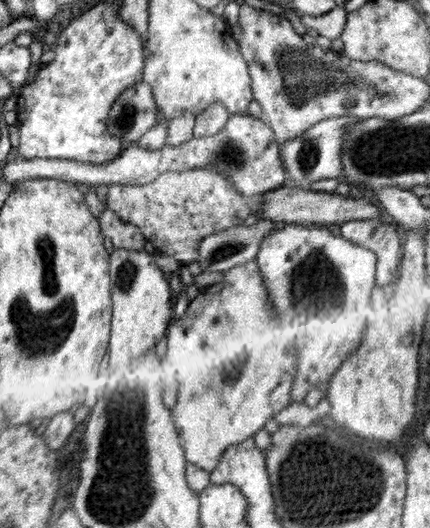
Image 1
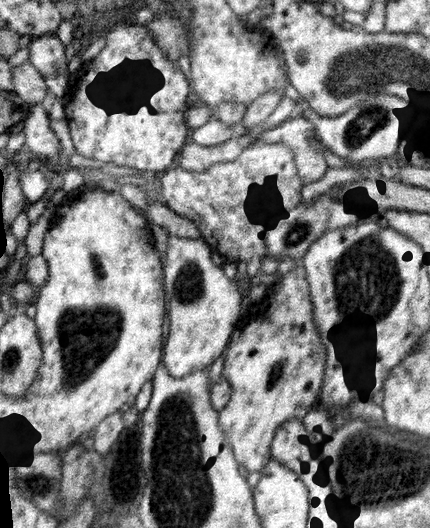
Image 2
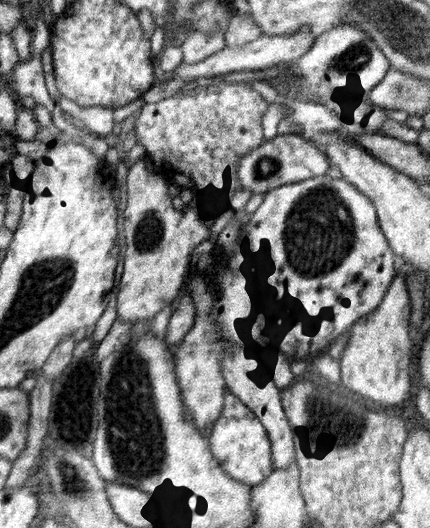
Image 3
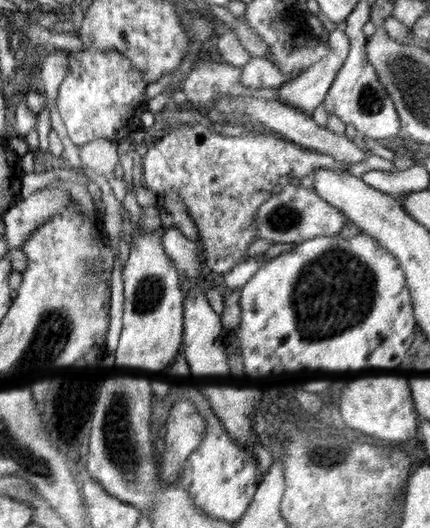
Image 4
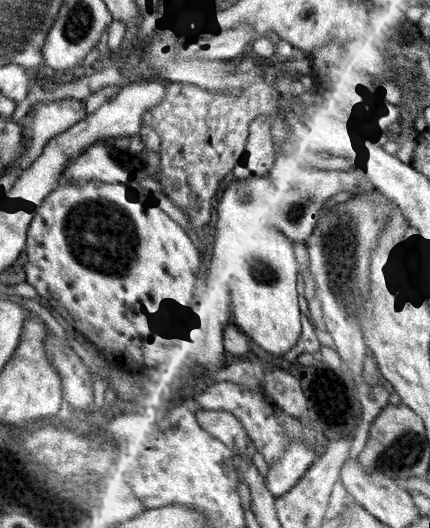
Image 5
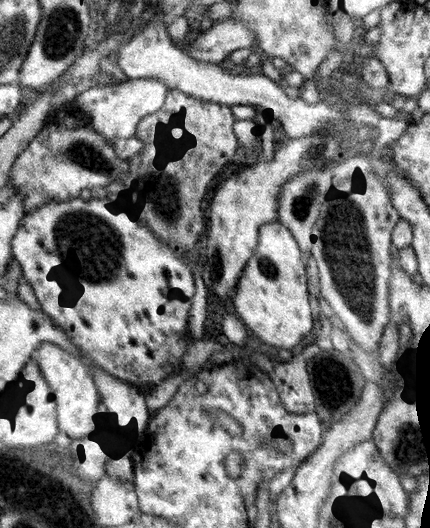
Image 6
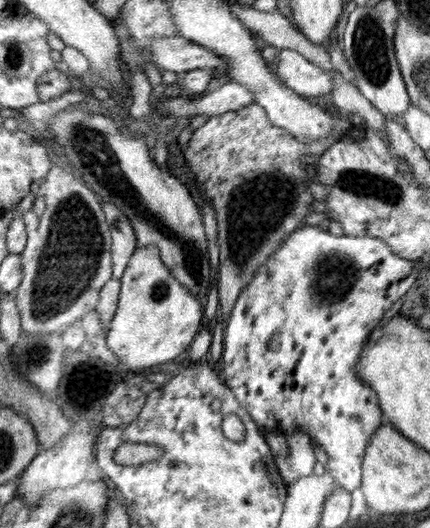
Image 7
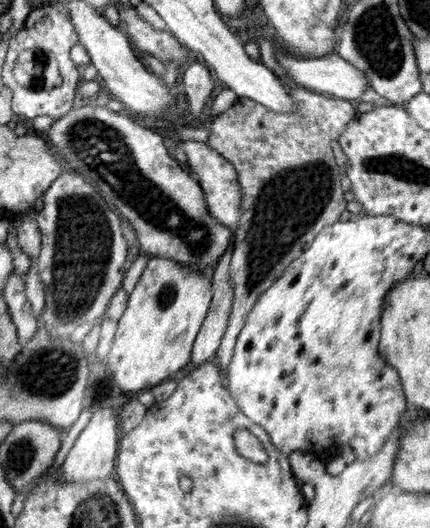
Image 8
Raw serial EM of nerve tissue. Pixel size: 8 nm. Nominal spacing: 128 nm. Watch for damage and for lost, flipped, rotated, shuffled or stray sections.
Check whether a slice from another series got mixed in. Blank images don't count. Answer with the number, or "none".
none

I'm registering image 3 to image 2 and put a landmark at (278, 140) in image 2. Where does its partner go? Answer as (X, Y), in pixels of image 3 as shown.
(241, 85)

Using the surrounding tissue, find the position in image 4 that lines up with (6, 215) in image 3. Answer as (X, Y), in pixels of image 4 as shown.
(8, 253)

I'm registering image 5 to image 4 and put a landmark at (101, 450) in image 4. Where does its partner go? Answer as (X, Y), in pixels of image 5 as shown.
(307, 450)

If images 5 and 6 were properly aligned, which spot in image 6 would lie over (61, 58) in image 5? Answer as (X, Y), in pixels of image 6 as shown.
(48, 79)

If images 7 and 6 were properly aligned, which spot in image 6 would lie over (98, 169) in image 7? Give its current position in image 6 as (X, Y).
(323, 154)

